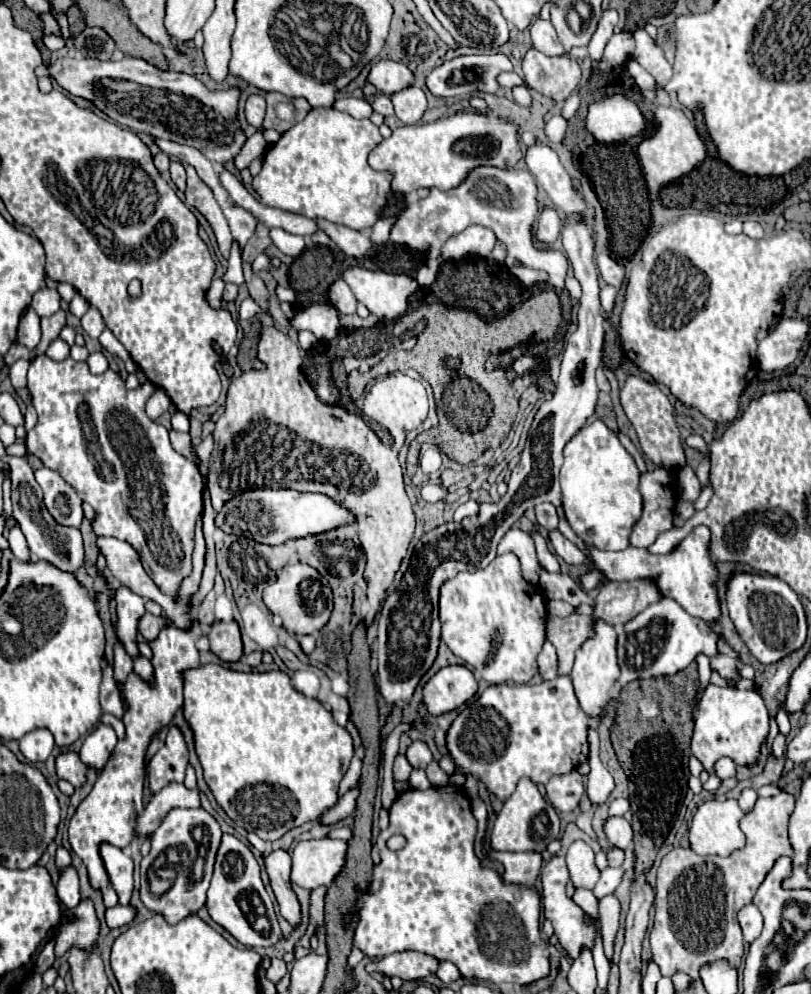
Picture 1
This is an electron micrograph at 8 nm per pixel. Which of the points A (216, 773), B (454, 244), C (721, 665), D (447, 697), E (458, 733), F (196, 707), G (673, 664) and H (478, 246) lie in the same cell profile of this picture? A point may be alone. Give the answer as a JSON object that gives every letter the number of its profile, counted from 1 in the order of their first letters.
{"A":1,"B":2,"C":3,"D":4,"E":5,"F":1,"G":6,"H":2}

